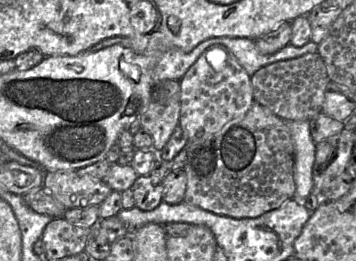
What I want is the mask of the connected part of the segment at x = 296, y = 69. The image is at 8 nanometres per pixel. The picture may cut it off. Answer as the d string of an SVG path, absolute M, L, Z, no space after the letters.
M318 52L268 64L251 76L254 101L285 121L309 121L322 113L329 82L327 67Z

